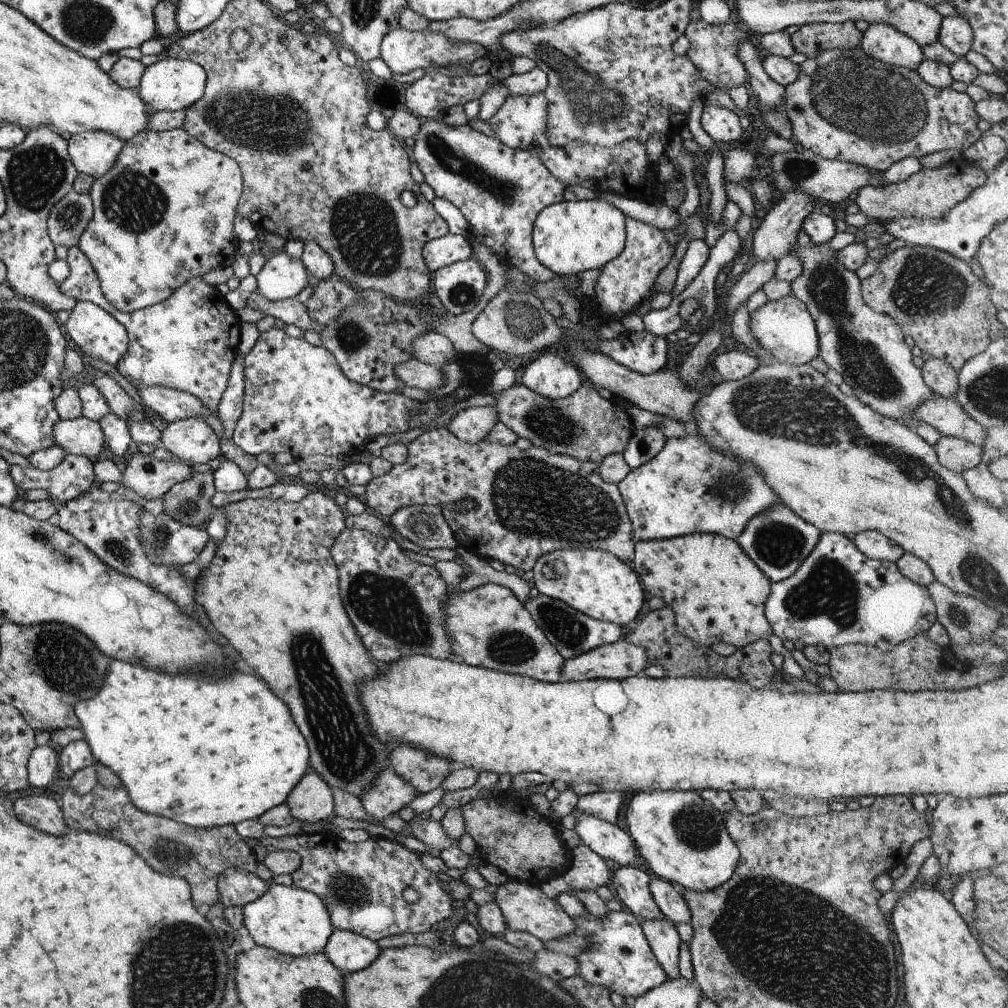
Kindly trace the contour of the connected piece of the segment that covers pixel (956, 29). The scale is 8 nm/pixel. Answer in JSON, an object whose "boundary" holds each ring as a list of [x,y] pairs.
{"boundary":[[[945,16],[941,18],[938,41],[958,58],[964,57],[971,48],[972,30],[964,17]]]}

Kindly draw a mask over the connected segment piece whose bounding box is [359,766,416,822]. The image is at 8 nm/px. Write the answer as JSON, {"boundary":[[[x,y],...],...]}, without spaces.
{"boundary":[[[387,766],[361,794],[359,802],[373,822],[380,822],[406,807],[415,797],[415,788]]]}

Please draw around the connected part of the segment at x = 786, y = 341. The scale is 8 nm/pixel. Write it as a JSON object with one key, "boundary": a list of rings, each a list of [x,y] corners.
{"boundary":[[[792,294],[778,300],[769,300],[755,312],[749,312],[749,330],[756,343],[778,363],[801,366],[818,355],[819,342],[813,318],[807,312],[805,304]]]}

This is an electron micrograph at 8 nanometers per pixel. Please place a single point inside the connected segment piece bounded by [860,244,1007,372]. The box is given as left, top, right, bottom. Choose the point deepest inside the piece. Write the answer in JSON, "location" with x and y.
{"location":[934,298]}

